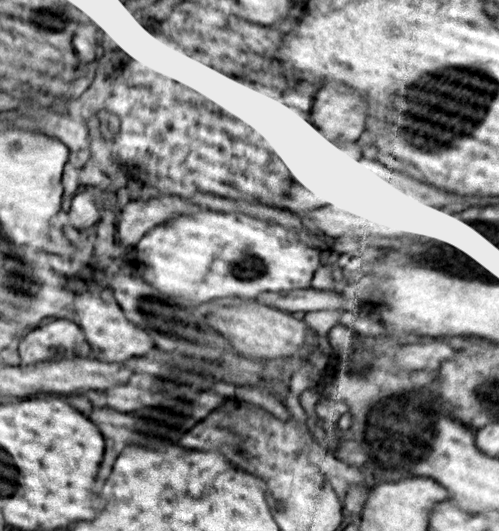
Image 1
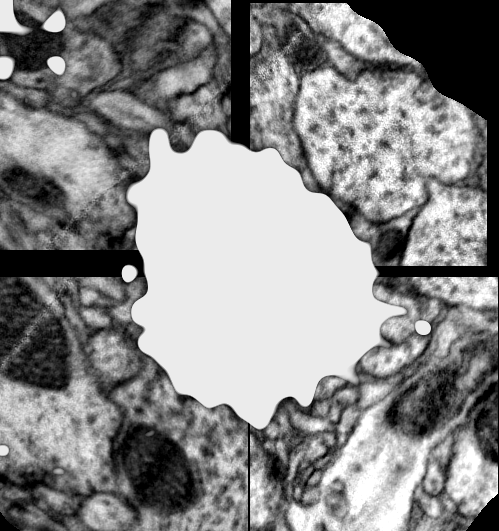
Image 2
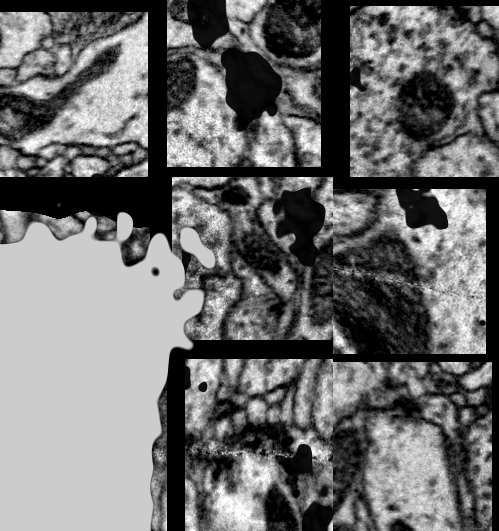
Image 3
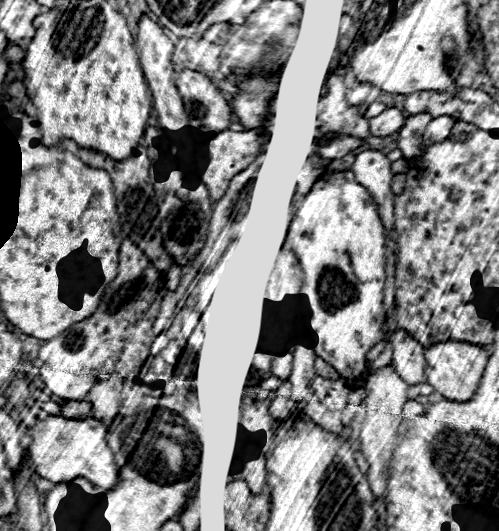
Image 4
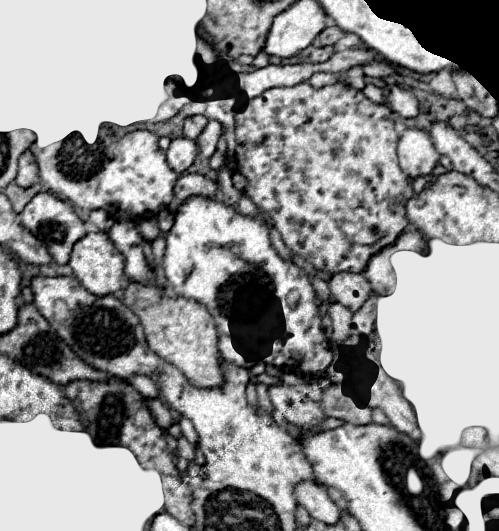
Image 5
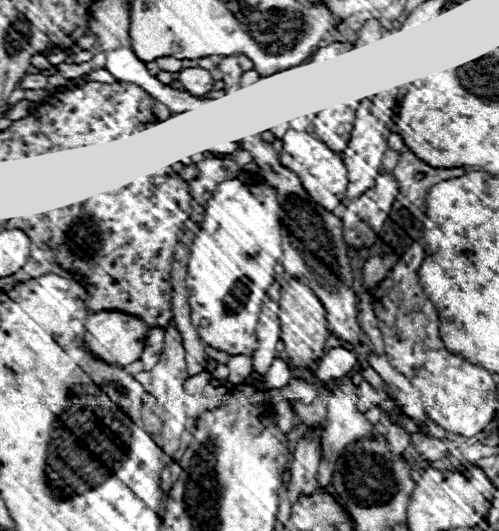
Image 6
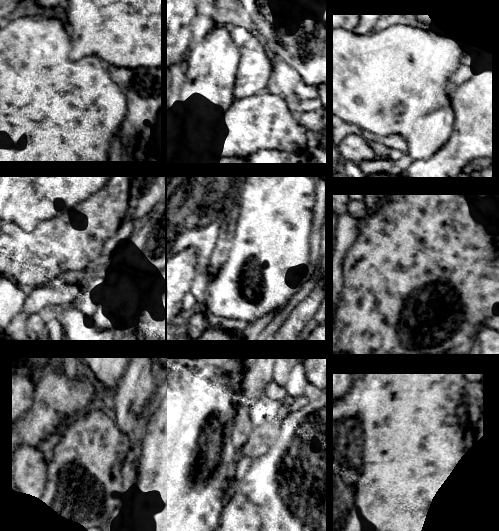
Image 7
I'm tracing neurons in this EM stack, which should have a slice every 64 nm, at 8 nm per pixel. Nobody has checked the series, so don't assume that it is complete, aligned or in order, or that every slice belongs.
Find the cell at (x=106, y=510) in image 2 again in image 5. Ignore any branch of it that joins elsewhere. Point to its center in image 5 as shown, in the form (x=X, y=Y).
(x=417, y=154)

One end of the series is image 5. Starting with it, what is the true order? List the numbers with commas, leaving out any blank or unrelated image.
5, 4, 1, 6, 3, 7, 2

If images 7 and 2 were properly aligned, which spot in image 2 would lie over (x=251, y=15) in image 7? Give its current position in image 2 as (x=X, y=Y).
(x=432, y=364)

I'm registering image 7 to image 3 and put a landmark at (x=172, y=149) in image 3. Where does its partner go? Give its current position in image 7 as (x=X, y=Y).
(x=119, y=20)

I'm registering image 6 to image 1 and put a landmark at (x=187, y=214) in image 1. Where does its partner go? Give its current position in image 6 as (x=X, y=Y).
(x=196, y=220)

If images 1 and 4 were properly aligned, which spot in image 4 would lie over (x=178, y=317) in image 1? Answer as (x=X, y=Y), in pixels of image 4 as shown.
(x=241, y=218)

